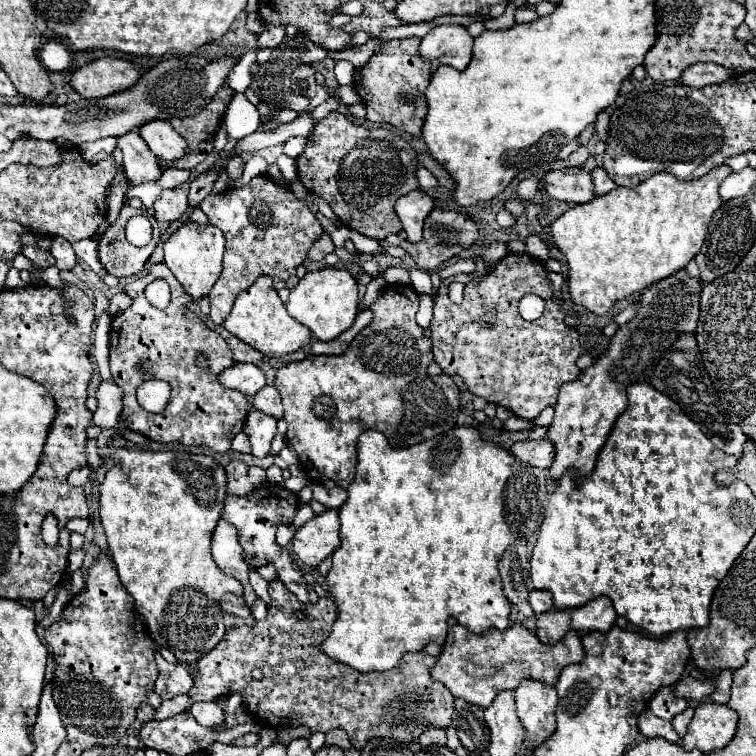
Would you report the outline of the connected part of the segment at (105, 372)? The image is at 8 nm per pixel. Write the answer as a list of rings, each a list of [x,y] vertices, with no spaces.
[[[102,313],[96,329],[94,329],[94,349],[92,355],[98,363],[98,371],[102,379],[112,379],[109,368],[109,349],[110,349],[110,313]]]

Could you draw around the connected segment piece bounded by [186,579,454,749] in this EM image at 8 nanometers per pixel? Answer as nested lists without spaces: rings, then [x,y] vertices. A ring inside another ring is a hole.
[[[272,579],[270,581],[270,597],[272,597],[272,603],[268,605],[268,617],[264,619],[264,621],[254,621],[252,625],[246,625],[240,617],[236,617],[236,615],[226,615],[224,617],[224,621],[226,621],[226,633],[224,633],[224,637],[222,637],[222,641],[218,643],[218,647],[214,647],[210,653],[206,653],[204,657],[200,657],[198,661],[196,661],[196,673],[190,673],[192,675],[192,679],[194,679],[194,687],[190,689],[190,693],[188,693],[188,697],[190,697],[190,701],[188,701],[188,707],[186,707],[186,711],[190,711],[190,705],[192,703],[196,703],[196,701],[216,701],[216,699],[220,699],[220,697],[230,697],[232,693],[240,693],[240,697],[242,697],[242,705],[254,715],[254,719],[258,721],[264,721],[264,723],[268,723],[268,725],[272,725],[272,727],[298,727],[298,725],[304,725],[304,727],[308,727],[310,731],[320,731],[320,733],[328,733],[330,729],[344,729],[346,733],[348,733],[348,737],[350,737],[350,743],[352,743],[352,747],[356,747],[356,749],[362,749],[370,739],[384,739],[384,737],[388,737],[388,739],[392,739],[392,741],[396,741],[396,743],[402,743],[402,745],[410,745],[410,743],[414,743],[414,741],[418,741],[418,737],[422,735],[422,731],[426,731],[430,725],[434,727],[434,729],[446,729],[448,725],[450,725],[450,721],[452,721],[452,715],[454,715],[454,697],[452,697],[452,693],[440,683],[440,681],[432,681],[432,677],[430,677],[430,669],[436,665],[436,657],[430,657],[430,655],[426,655],[424,651],[420,651],[420,653],[406,653],[404,655],[404,659],[402,659],[402,665],[398,665],[398,667],[394,667],[394,669],[390,669],[390,671],[380,671],[380,673],[358,673],[356,669],[352,669],[352,667],[348,667],[348,665],[342,665],[342,663],[338,663],[338,661],[334,661],[334,659],[330,659],[330,657],[326,657],[322,651],[320,651],[320,645],[322,645],[322,641],[330,635],[330,629],[332,629],[332,625],[334,625],[334,621],[336,621],[336,605],[334,605],[334,601],[330,599],[330,597],[320,597],[320,601],[314,605],[314,603],[308,603],[308,605],[302,605],[302,603],[298,603],[298,599],[294,599],[294,595],[290,595],[290,591],[286,591],[286,587],[278,581],[278,579]],[[296,613],[304,613],[306,615],[306,619],[302,621],[302,619],[296,619]],[[252,669],[260,669],[262,671],[262,679],[260,681],[256,681],[256,679],[252,679]]]

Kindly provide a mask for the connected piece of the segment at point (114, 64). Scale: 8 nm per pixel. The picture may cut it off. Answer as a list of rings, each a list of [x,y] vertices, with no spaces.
[[[102,57],[72,73],[70,85],[80,97],[96,99],[132,87],[140,75],[142,69],[130,61]]]

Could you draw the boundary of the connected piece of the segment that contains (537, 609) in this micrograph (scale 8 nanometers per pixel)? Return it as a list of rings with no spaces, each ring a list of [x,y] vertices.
[[[534,589],[534,591],[530,591],[530,595],[528,595],[528,603],[530,603],[532,611],[534,611],[536,615],[540,615],[540,613],[552,609],[552,595],[550,595],[548,591],[538,591],[538,589]]]

